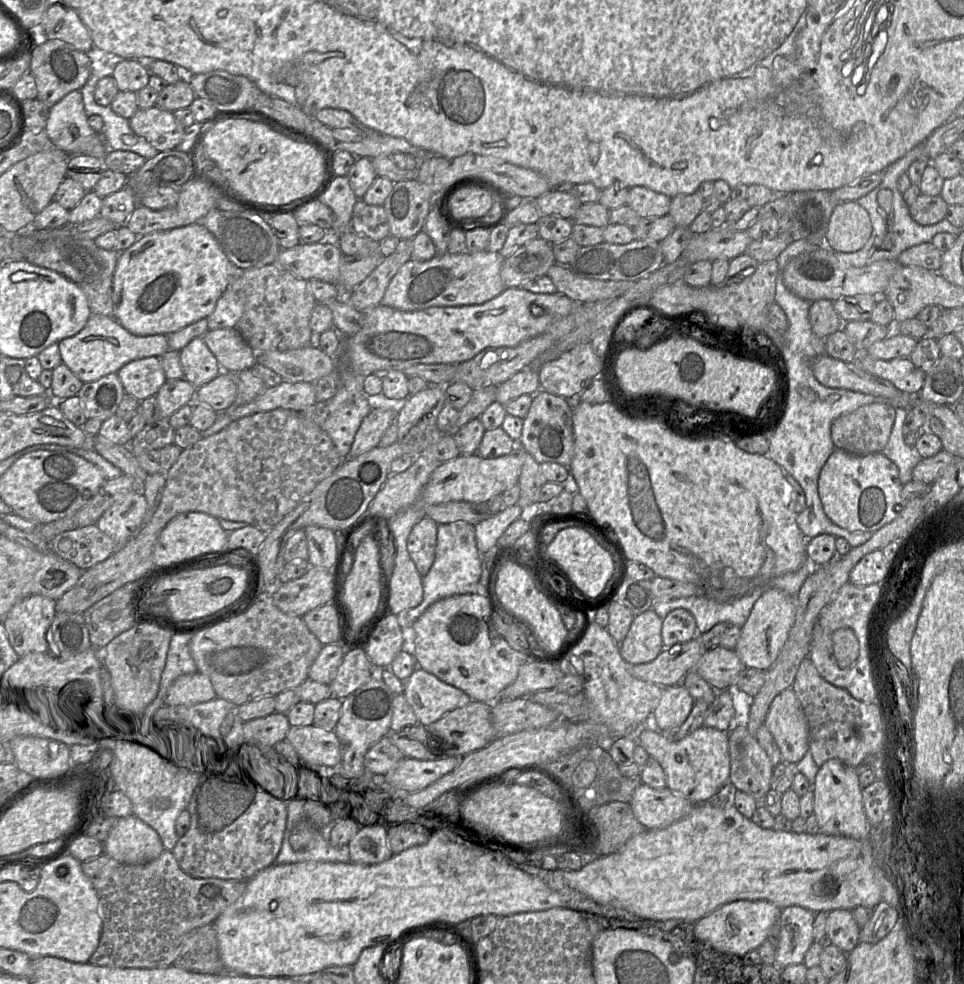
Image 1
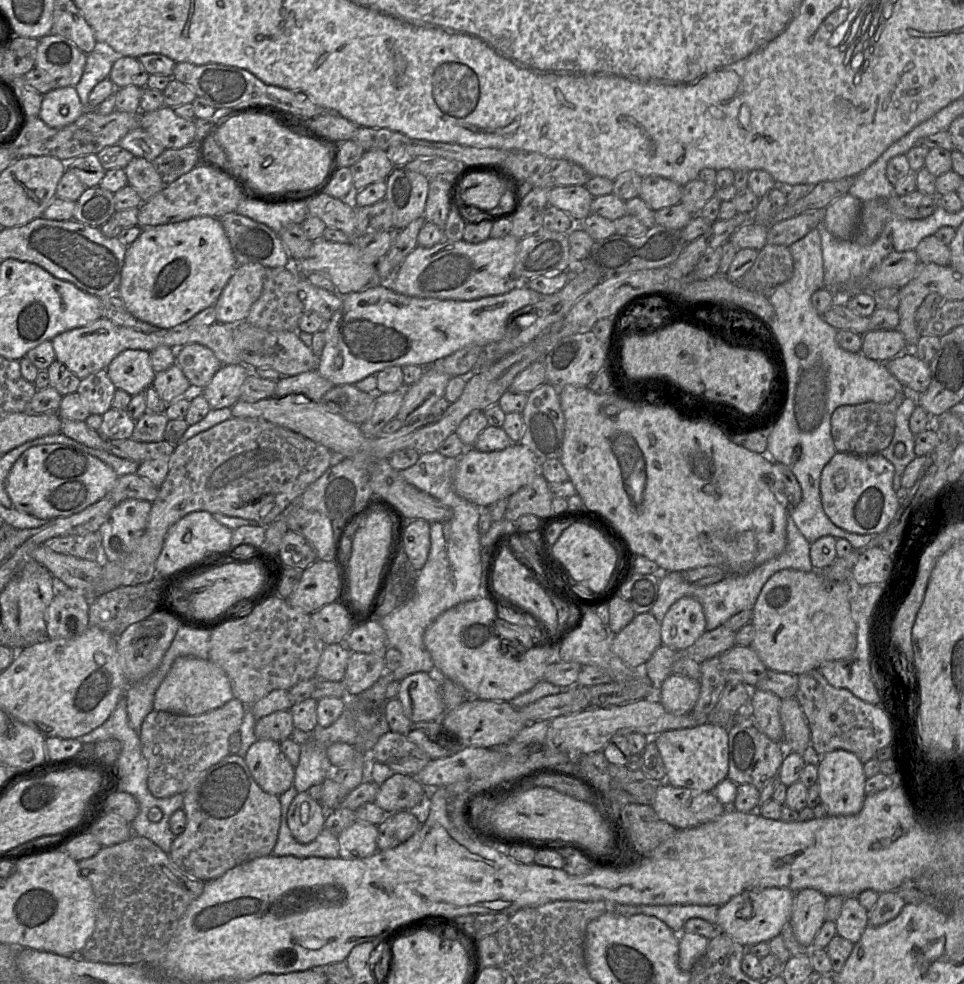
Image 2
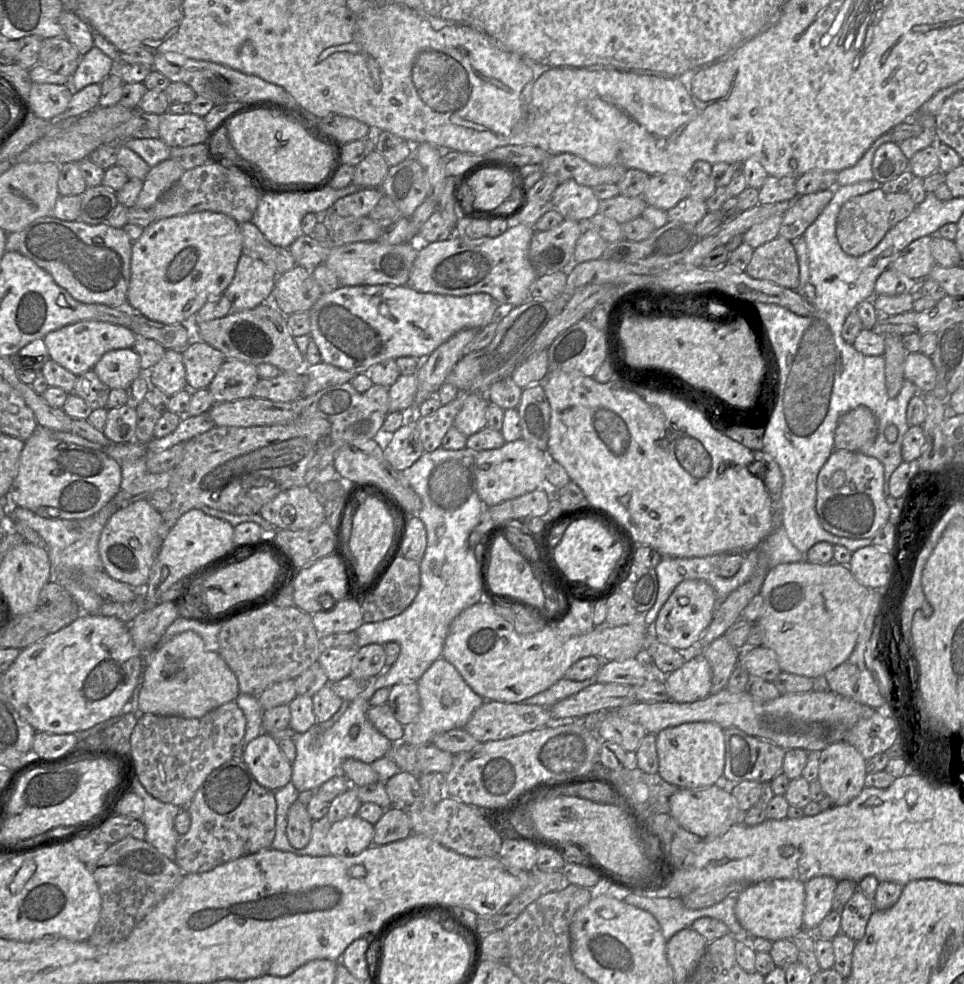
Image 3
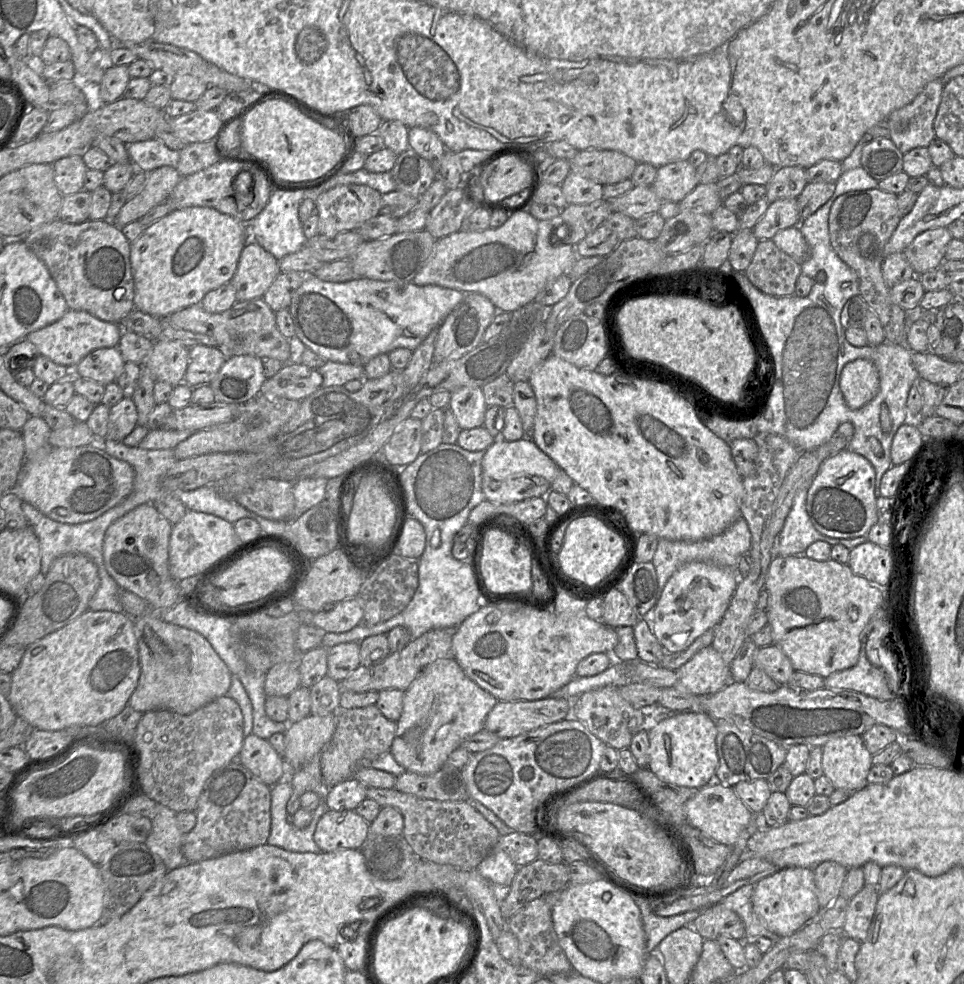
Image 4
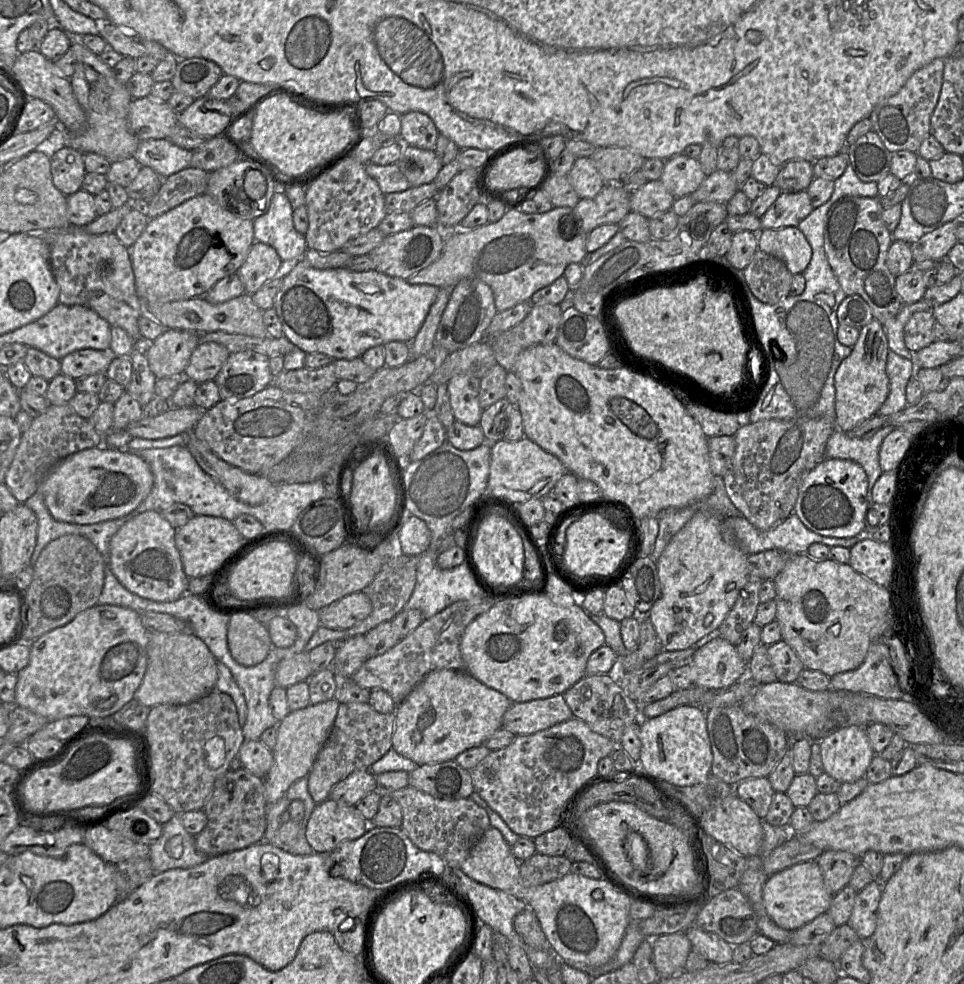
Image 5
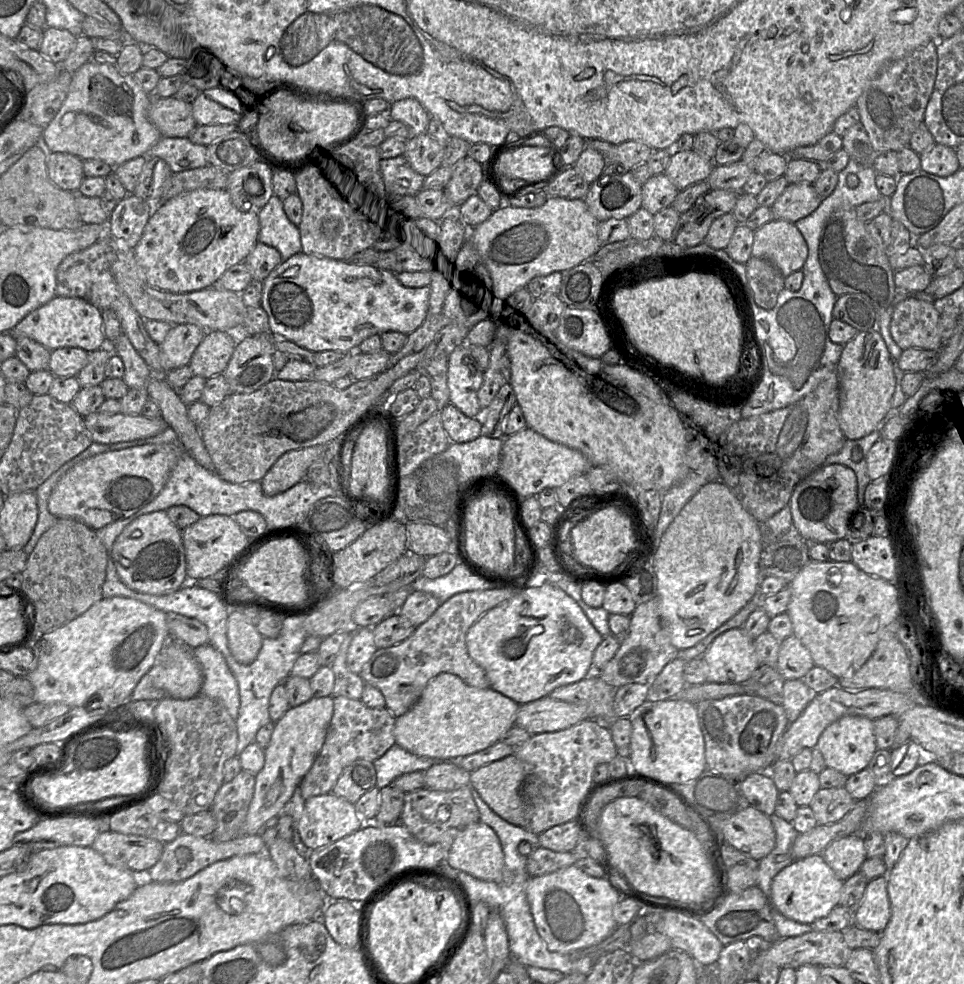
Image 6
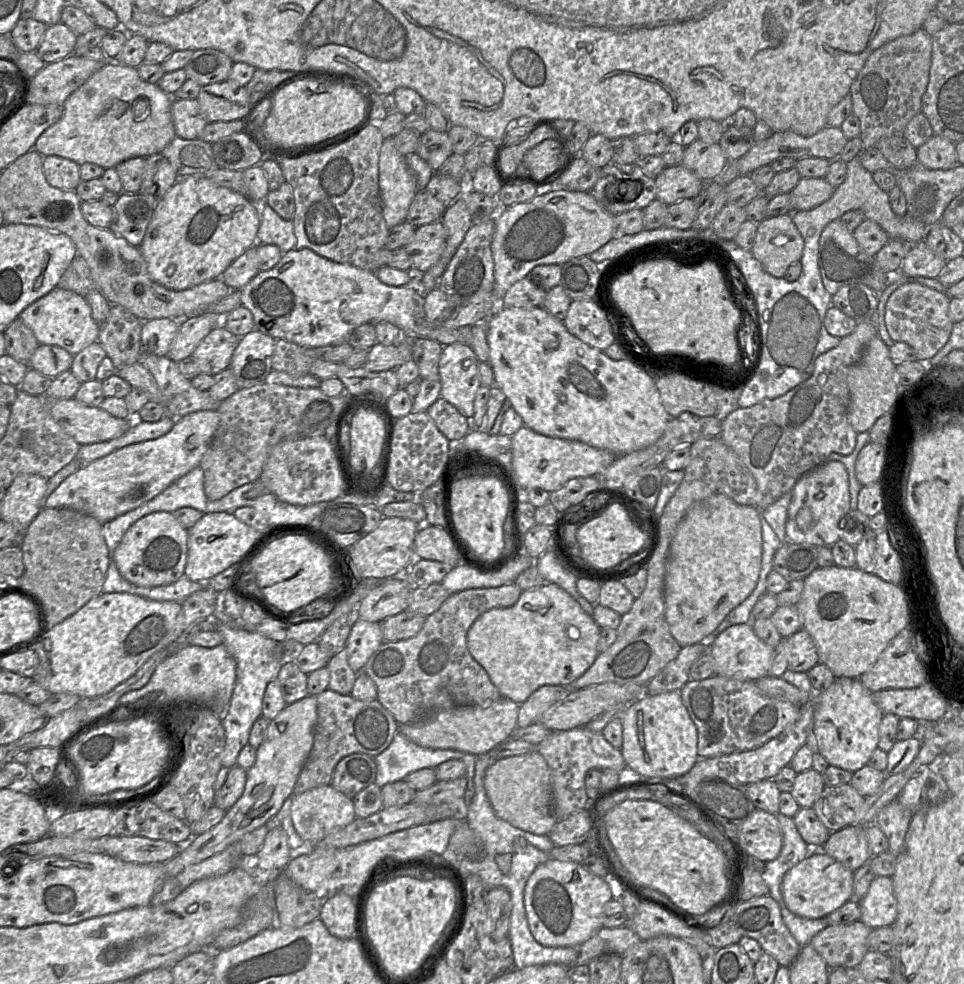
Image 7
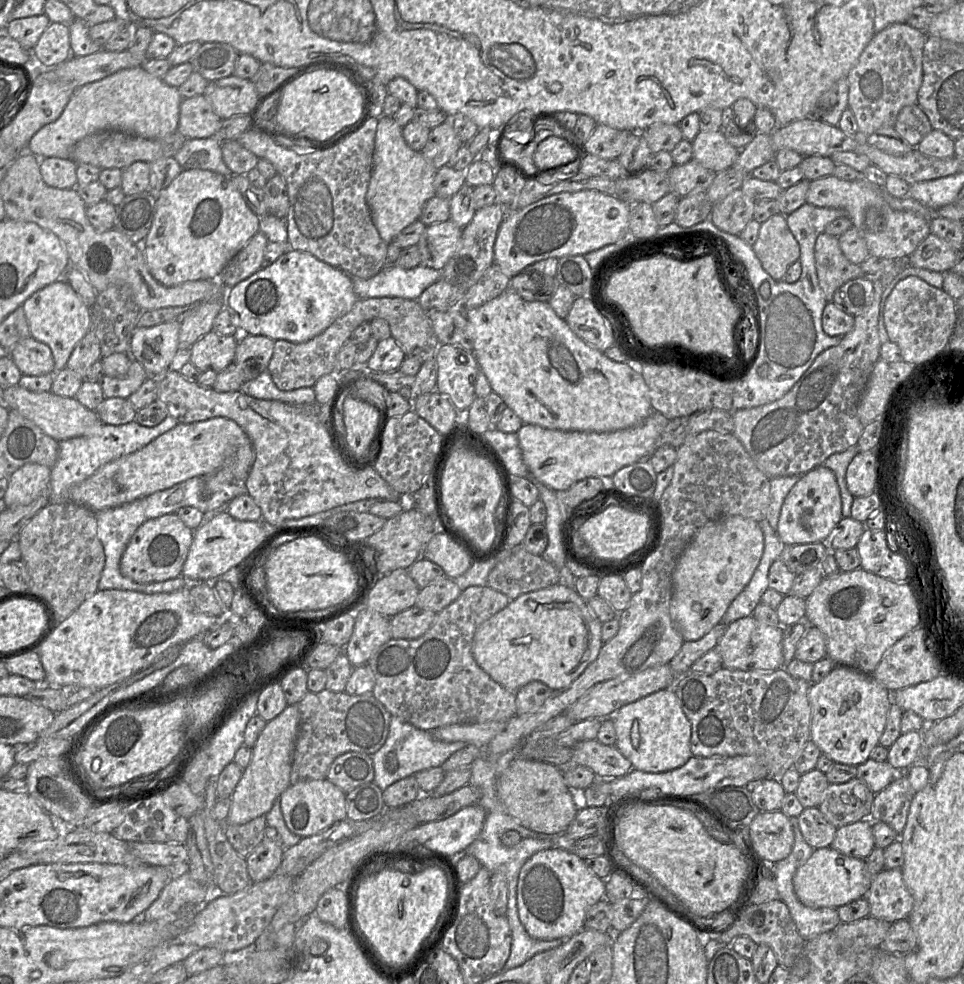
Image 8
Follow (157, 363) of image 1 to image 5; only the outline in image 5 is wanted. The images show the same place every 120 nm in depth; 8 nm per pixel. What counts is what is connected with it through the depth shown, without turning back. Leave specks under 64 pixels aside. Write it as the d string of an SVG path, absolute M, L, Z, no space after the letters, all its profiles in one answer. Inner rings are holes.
M91 348L76 350L60 359L61 373L73 379L98 373L106 374L112 358L109 351Z

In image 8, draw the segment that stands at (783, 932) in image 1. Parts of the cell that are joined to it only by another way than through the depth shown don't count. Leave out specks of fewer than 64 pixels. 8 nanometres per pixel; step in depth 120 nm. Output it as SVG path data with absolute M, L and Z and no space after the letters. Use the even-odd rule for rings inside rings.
M860 820L837 828L831 848L858 859L866 859L874 849L872 821Z

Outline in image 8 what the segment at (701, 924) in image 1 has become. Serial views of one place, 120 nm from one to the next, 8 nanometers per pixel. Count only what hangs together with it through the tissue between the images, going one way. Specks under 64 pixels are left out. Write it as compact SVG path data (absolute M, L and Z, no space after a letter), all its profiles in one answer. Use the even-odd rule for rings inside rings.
M831 847L815 849L811 857L800 866L794 877L794 892L798 900L811 908L839 908L864 898L873 877L867 870L865 859L843 855Z

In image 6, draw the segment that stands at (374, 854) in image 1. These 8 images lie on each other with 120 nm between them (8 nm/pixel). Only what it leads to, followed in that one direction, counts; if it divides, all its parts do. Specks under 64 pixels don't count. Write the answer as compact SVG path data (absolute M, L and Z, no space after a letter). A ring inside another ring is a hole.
M331 792L305 801L298 832L302 842L316 850L358 831L365 823L354 804Z

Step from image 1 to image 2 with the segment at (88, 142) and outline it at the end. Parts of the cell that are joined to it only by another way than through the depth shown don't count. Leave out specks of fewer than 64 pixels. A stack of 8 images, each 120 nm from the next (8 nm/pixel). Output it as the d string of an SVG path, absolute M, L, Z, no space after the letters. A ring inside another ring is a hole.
M63 87L43 95L38 117L52 128L62 128L73 123L84 111L75 87Z

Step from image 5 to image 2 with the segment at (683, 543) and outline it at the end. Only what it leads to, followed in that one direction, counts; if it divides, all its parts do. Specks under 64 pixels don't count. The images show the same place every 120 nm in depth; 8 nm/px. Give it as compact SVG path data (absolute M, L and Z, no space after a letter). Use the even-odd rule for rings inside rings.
M688 596L673 603L661 621L662 644L677 651L691 646L705 631L703 607Z

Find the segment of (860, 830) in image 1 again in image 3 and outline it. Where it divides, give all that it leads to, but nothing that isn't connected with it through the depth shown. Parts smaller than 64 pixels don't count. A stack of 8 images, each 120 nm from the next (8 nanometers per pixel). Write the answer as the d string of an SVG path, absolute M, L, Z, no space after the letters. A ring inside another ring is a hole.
M846 741L825 747L819 758L818 780L836 806L848 804L865 787L866 760Z

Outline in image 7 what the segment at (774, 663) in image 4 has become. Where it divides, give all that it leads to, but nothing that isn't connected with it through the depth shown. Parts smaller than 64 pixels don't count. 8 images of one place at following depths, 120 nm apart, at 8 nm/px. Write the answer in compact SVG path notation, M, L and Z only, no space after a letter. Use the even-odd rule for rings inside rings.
M800 629L785 639L788 670L808 672L819 663L816 645L806 630Z

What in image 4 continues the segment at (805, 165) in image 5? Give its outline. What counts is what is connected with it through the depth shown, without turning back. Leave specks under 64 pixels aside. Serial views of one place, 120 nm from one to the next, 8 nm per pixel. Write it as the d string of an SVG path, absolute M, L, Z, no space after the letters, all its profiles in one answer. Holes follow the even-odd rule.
M796 166L777 168L765 186L765 197L769 203L780 199L797 199L807 184L805 168Z

